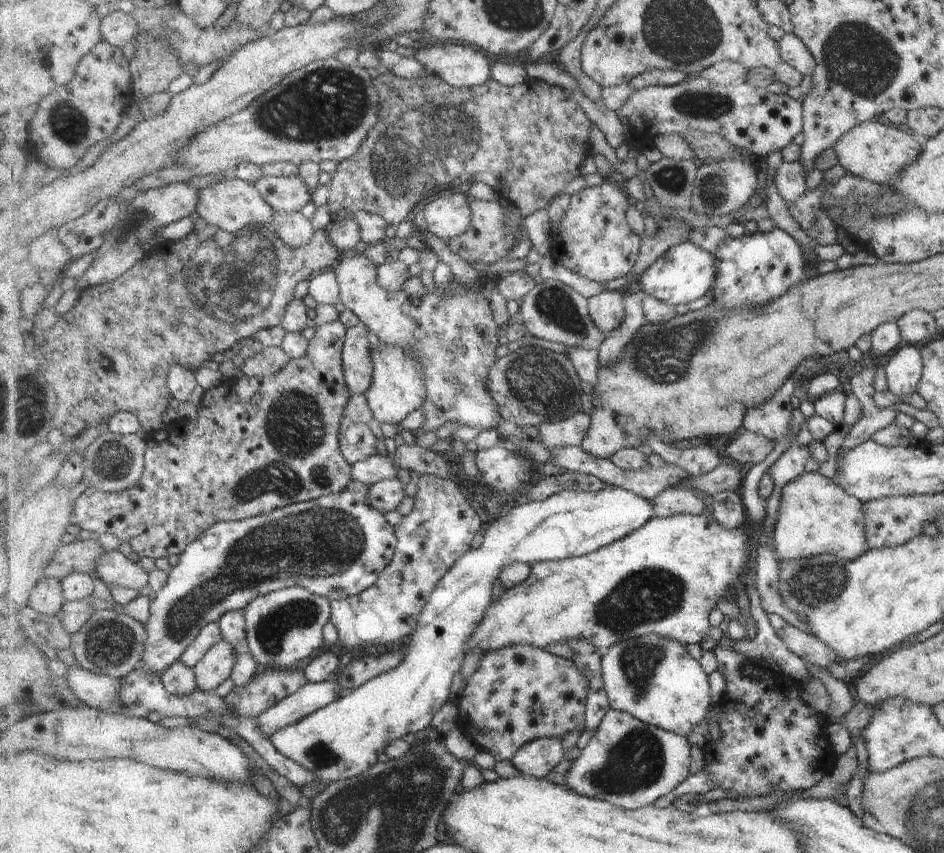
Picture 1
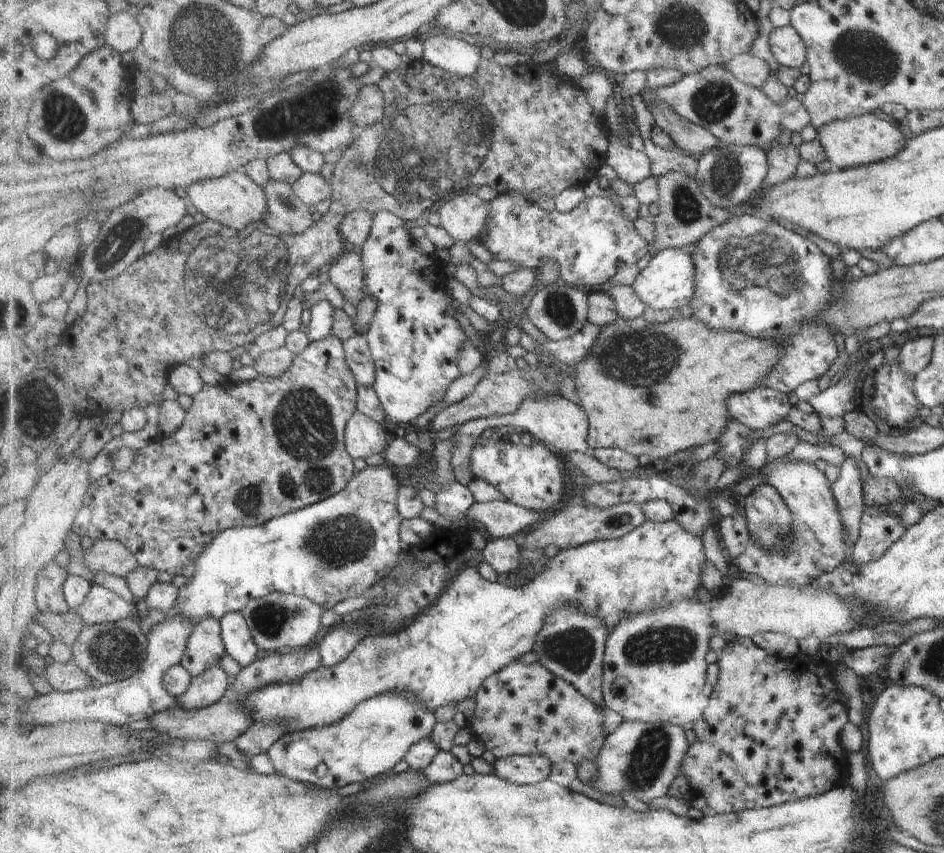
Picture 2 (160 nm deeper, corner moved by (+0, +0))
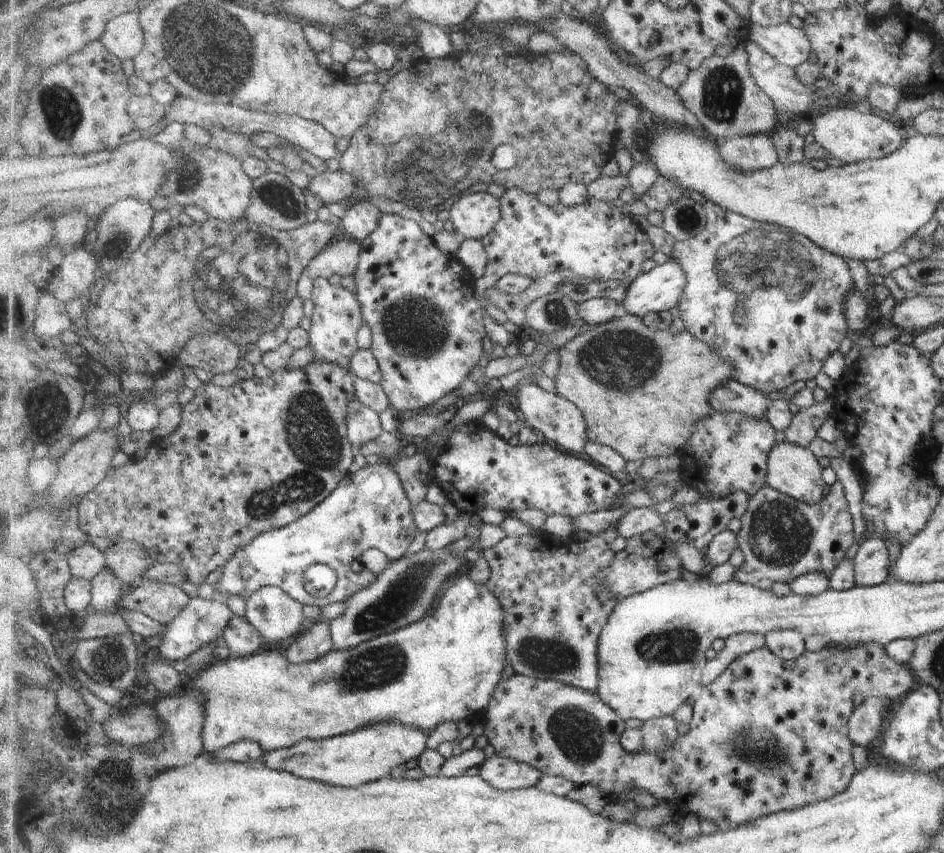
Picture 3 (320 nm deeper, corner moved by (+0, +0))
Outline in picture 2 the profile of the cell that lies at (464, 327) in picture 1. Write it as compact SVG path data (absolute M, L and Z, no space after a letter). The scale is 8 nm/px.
M346 252L327 268L332 284L341 292L345 301L358 310L360 302L366 297L364 291L364 260L357 252Z

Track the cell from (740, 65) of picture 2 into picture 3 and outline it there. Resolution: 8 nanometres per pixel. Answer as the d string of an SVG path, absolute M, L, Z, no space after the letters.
M751 42L750 53L749 68L753 78L772 97L776 109L794 113L797 118L805 117L805 110L819 98L814 93L816 89L802 85L794 68L780 63L756 42Z

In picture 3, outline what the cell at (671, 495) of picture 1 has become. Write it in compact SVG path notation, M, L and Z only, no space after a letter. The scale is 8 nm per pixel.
M637 507L620 517L617 530L621 537L632 539L633 537L640 537L647 530L658 532L662 527L662 516L657 510L651 507Z

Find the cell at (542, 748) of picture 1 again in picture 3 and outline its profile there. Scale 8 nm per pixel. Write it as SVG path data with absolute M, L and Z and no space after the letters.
M497 753L479 766L478 774L502 791L533 788L543 776L540 770L530 764L517 762Z

